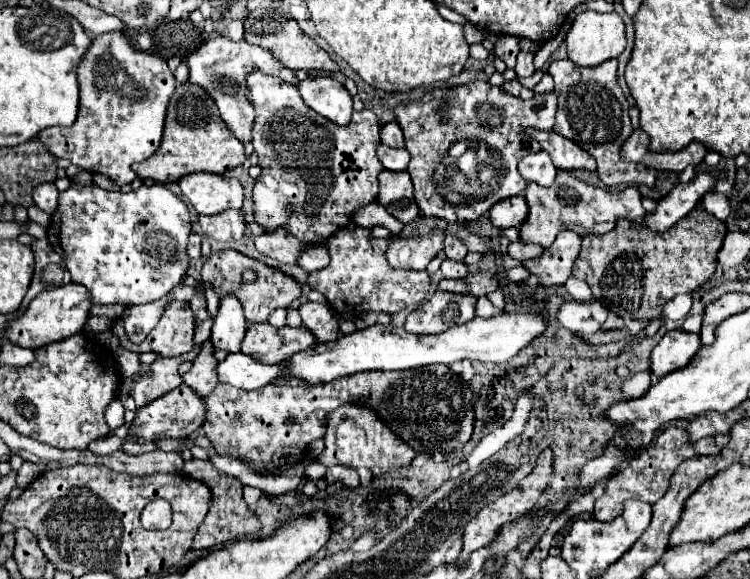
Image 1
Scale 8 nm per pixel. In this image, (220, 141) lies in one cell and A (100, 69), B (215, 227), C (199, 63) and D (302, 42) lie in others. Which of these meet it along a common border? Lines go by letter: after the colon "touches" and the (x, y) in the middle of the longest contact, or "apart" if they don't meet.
A: touches (162, 134)
B: apart
C: touches (217, 109)
D: apart

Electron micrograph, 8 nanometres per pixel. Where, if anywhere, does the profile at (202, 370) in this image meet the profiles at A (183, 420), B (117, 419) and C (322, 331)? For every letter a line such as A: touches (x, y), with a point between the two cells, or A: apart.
A: touches (193, 391)
B: apart
C: apart

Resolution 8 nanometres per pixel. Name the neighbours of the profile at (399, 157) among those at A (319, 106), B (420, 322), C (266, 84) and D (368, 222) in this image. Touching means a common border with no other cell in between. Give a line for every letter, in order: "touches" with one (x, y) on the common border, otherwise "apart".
A: apart
B: apart
C: touches (378, 157)
D: apart

